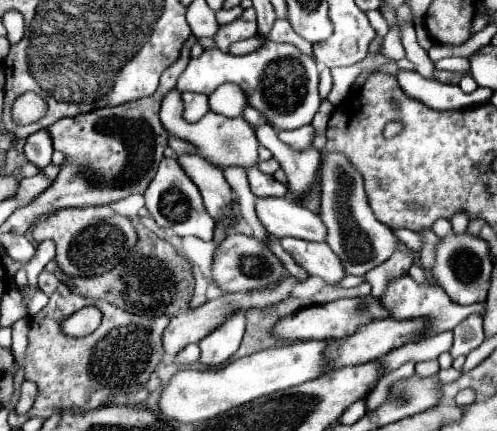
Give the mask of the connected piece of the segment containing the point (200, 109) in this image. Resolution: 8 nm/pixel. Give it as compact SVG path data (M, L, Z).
M182 93L182 101L184 101L184 119L190 123L196 123L198 119L202 119L210 111L206 95Z

